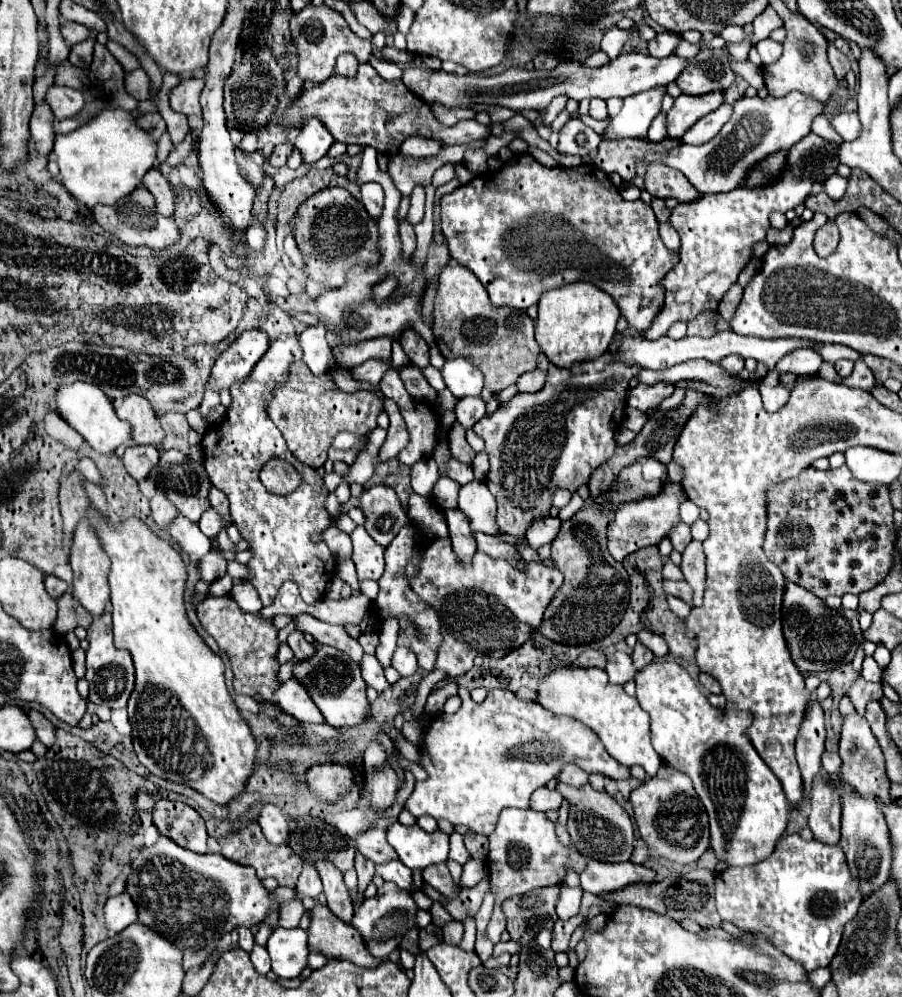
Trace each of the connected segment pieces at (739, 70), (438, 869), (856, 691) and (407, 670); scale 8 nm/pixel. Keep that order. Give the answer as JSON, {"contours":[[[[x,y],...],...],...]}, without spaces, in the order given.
{"contours":[[[[727,53],[727,59],[731,63],[731,69],[737,75],[743,75],[743,79],[749,81],[751,87],[755,87],[755,89],[761,89],[763,87],[763,77],[761,77],[761,69],[759,67],[755,67],[751,61],[733,61],[729,53]]],[[[439,863],[439,865],[429,865],[423,869],[423,881],[427,885],[431,885],[433,889],[437,889],[441,895],[453,899],[459,895],[459,887],[455,887],[451,875],[449,875],[449,869],[445,863]]],[[[859,677],[853,685],[853,689],[849,689],[847,693],[851,697],[851,701],[855,703],[855,709],[859,715],[865,715],[865,707],[869,701],[873,699],[881,699],[883,697],[883,689],[881,683],[869,683],[863,677]]],[[[397,647],[395,649],[395,655],[393,655],[393,667],[403,675],[403,677],[409,677],[413,675],[419,667],[417,667],[417,657],[411,649],[405,649],[405,647]]]]}

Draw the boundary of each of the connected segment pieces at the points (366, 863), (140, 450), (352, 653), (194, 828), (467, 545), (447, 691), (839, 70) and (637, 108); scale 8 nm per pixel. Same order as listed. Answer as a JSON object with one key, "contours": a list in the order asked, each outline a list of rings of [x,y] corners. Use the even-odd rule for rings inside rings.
{"contours":[[[[357,851],[357,853],[355,853],[355,871],[357,871],[357,875],[359,875],[359,887],[357,887],[357,891],[359,891],[359,901],[363,901],[363,891],[365,891],[365,887],[371,883],[371,877],[373,877],[373,873],[375,873],[375,863],[369,861],[369,859],[365,859],[365,857]]],[[[135,445],[135,447],[129,447],[125,449],[123,457],[121,457],[127,473],[135,479],[135,481],[141,481],[145,479],[151,469],[157,465],[159,461],[159,451],[153,447],[153,445]]],[[[305,613],[295,617],[295,621],[297,621],[297,629],[305,631],[305,633],[311,633],[317,643],[341,649],[343,653],[347,653],[351,657],[351,661],[361,665],[363,647],[355,639],[351,639],[343,627],[323,623],[323,621],[319,621],[319,619],[311,617],[311,615],[305,615]]],[[[159,799],[153,807],[153,823],[161,835],[195,853],[207,853],[207,829],[203,817],[185,803]]],[[[451,509],[445,513],[447,525],[449,525],[449,537],[453,541],[453,551],[457,553],[459,563],[469,565],[475,551],[477,551],[477,543],[473,537],[473,531],[469,527],[469,519],[465,513],[461,513],[459,509]]],[[[454,682],[448,683],[445,687],[434,690],[427,698],[425,711],[430,715],[436,715],[443,710],[447,699],[457,695],[458,686]]],[[[829,43],[829,61],[833,65],[833,73],[837,75],[837,79],[845,79],[847,71],[851,69],[851,63],[847,59],[847,55],[843,55],[841,51],[835,49],[835,45]]],[[[653,87],[649,91],[631,95],[625,99],[619,115],[611,117],[611,127],[605,129],[605,139],[643,139],[655,115],[661,111],[661,101],[667,95],[667,87]]]]}

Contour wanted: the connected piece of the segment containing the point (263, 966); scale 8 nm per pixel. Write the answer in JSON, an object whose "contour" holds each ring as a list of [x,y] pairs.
{"contour":[[[259,943],[253,945],[253,951],[251,951],[251,963],[253,963],[253,967],[257,969],[257,973],[261,973],[261,975],[267,975],[267,973],[271,971],[269,953],[267,953],[267,949],[265,949],[263,945],[259,945]]]}

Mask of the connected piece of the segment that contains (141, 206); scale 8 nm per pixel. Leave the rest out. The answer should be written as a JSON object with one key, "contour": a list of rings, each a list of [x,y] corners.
{"contour":[[[137,185],[137,189],[127,197],[125,203],[117,203],[117,205],[97,205],[93,207],[93,217],[95,221],[111,235],[115,235],[119,241],[127,243],[127,245],[145,245],[149,249],[167,249],[173,243],[179,241],[181,231],[177,227],[177,223],[169,217],[157,215],[155,211],[155,199],[153,195],[145,189],[145,185]]]}

